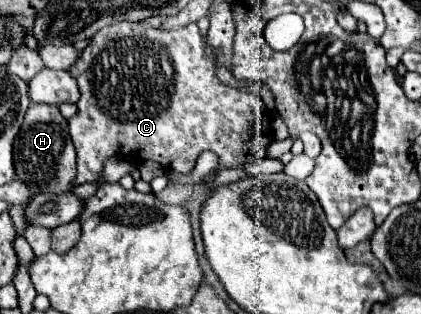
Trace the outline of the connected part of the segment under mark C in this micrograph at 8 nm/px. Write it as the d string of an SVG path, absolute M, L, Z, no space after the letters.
M118 22L100 30L90 40L78 62L70 68L70 74L76 78L80 88L80 112L68 120L70 136L78 156L74 184L98 180L104 160L110 156L122 156L134 164L150 158L164 168L190 174L196 166L198 154L202 150L212 150L218 154L218 168L212 170L202 182L212 182L214 174L220 170L256 164L266 158L266 132L260 128L264 118L264 104L256 96L230 88L216 78L214 62L204 54L204 40L196 24L166 32L150 28L144 22Z

